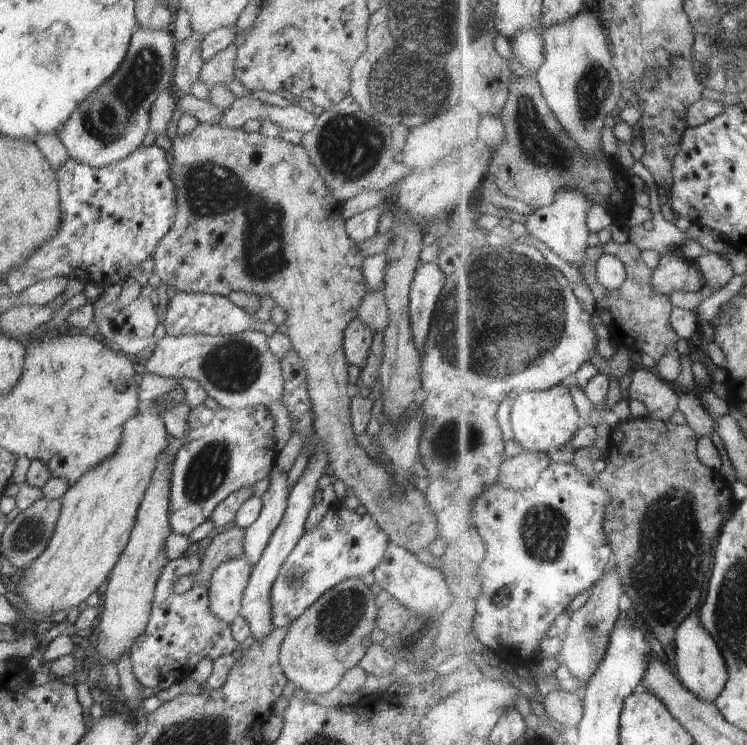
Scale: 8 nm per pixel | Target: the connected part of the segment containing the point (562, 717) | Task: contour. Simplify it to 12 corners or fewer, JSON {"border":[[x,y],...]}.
{"border":[[564,689],[545,697],[545,716],[573,727],[586,714],[584,697]]}

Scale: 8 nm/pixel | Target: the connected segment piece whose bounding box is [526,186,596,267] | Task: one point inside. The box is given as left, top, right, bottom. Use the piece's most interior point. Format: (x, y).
(563, 226)

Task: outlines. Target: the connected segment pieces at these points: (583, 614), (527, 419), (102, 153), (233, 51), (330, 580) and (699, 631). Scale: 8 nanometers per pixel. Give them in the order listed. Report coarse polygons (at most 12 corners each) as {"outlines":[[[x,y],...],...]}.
{"outlines":[[[618,572],[573,613],[561,656],[586,685],[625,607]],[[568,386],[512,403],[514,442],[565,450],[583,426]],[[169,30],[126,58],[64,122],[70,159],[100,168],[142,145],[176,72]],[[234,43],[203,61],[199,77],[210,91],[234,80]],[[339,500],[270,588],[288,628],[332,586],[361,579],[389,541]],[[694,614],[677,632],[681,681],[717,701],[731,671]]]}

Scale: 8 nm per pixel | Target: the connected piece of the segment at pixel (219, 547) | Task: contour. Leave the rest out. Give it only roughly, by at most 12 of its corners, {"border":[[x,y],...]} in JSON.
{"border":[[244,528],[215,531],[202,553],[200,570],[182,575],[172,590],[208,586],[226,560],[244,556]]}

